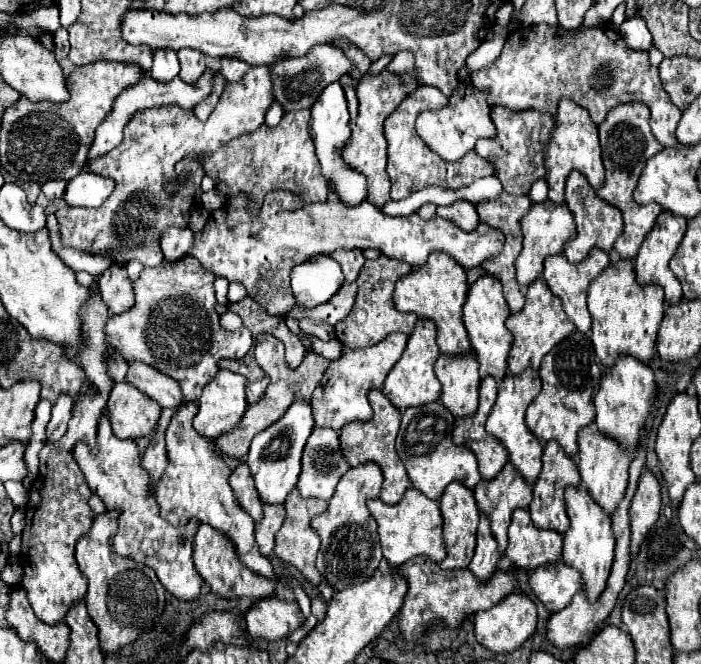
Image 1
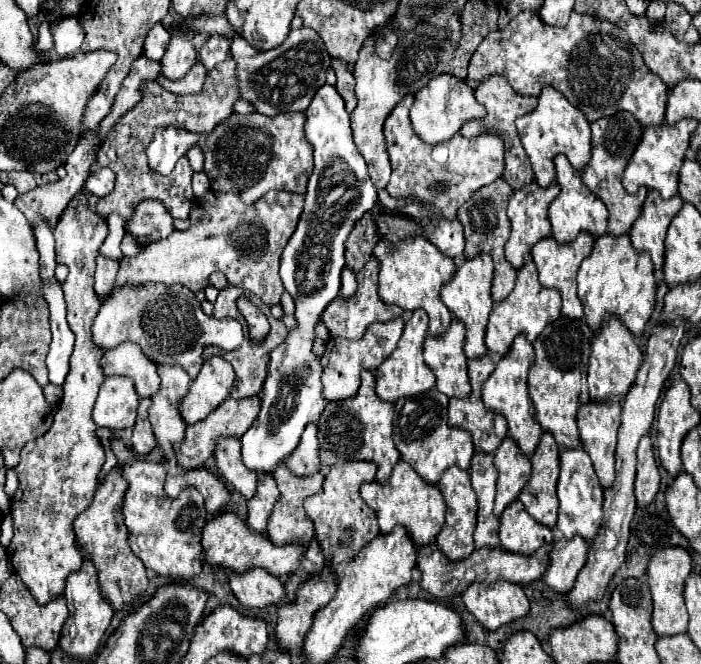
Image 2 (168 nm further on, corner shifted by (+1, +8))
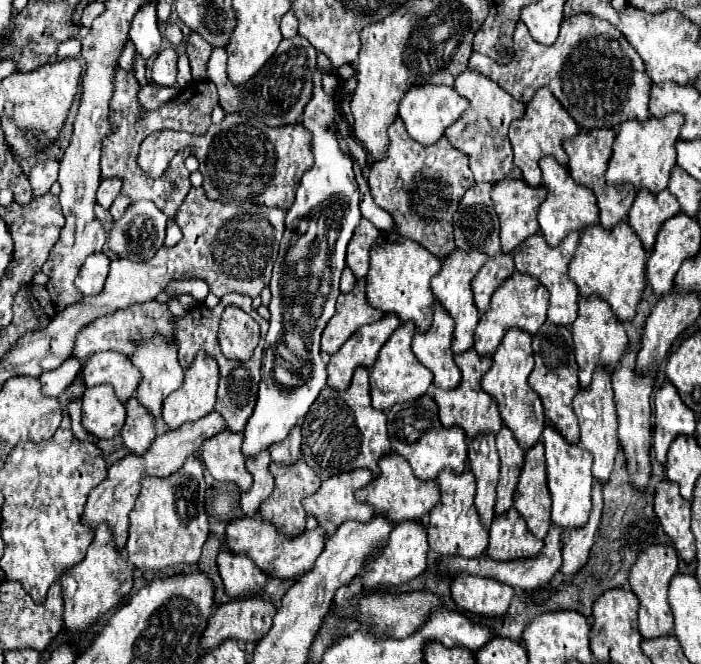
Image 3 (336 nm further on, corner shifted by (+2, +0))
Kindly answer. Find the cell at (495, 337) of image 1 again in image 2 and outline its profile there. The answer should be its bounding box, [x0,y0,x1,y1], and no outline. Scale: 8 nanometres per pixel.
[441,253,493,359]

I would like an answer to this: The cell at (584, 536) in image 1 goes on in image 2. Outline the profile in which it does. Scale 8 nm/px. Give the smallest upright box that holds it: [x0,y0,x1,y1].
[557,447,603,543]

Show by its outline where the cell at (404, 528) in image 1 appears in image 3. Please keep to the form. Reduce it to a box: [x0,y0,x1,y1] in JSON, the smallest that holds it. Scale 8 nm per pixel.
[356,453,440,525]

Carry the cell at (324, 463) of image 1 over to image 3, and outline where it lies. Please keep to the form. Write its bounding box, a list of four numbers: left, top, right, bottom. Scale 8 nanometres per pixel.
[270,429,302,465]

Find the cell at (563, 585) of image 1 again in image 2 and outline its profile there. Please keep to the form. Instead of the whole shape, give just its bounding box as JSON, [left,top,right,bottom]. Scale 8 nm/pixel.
[543,537,589,593]

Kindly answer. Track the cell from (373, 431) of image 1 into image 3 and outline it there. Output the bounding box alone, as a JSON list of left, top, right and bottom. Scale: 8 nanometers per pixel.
[302,367,388,479]

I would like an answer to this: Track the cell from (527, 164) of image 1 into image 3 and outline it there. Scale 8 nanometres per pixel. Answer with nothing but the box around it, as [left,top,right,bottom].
[446,69,526,181]

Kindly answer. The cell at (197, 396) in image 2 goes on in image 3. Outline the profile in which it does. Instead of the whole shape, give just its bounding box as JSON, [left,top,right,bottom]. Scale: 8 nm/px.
[162,351,220,429]

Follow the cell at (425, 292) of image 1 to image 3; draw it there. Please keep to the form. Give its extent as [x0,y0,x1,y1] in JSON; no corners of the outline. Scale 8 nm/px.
[366,233,442,333]

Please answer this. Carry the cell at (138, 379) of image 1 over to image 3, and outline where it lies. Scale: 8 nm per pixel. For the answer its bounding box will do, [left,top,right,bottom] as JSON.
[84,351,140,403]

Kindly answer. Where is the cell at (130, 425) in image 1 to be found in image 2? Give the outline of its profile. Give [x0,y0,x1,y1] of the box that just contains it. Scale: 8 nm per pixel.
[93,377,139,431]

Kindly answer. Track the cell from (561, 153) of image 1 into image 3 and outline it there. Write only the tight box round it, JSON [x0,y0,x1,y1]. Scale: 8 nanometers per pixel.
[510,87,578,187]

